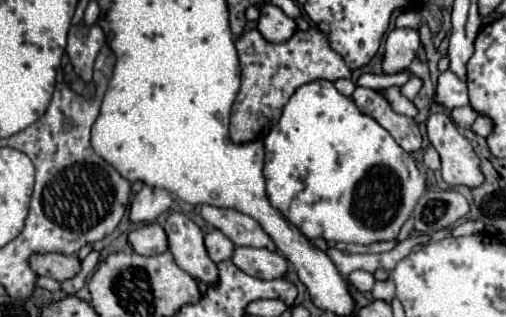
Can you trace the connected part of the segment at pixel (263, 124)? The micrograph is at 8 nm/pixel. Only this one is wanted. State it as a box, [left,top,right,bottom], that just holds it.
[230,27,352,143]

